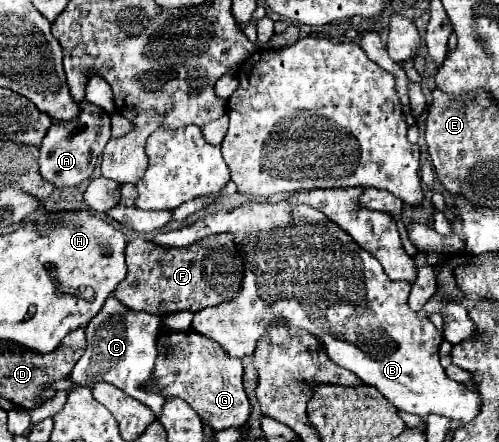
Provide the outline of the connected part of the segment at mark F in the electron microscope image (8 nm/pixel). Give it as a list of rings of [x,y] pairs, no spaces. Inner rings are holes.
[[[228,232],[202,238],[186,248],[166,248],[166,250],[162,246],[156,246],[150,240],[136,238],[136,240],[128,242],[126,264],[128,264],[128,276],[122,280],[120,288],[116,288],[114,296],[132,310],[144,310],[144,312],[152,312],[158,316],[166,316],[166,314],[180,312],[180,310],[198,312],[202,308],[222,304],[228,298],[234,300],[238,296],[238,292],[242,288],[242,280],[244,280],[244,258],[240,256],[238,246],[236,246],[234,238],[228,236]]]

